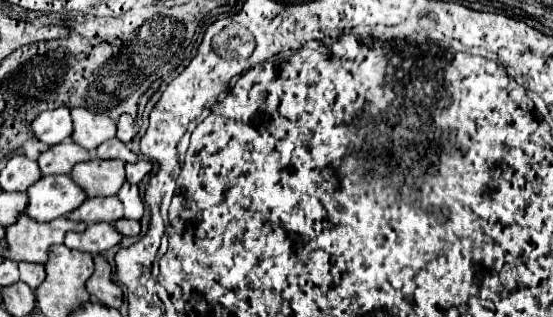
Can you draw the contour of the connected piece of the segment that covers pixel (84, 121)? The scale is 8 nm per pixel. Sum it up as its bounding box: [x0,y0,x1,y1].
[70,107,116,151]

